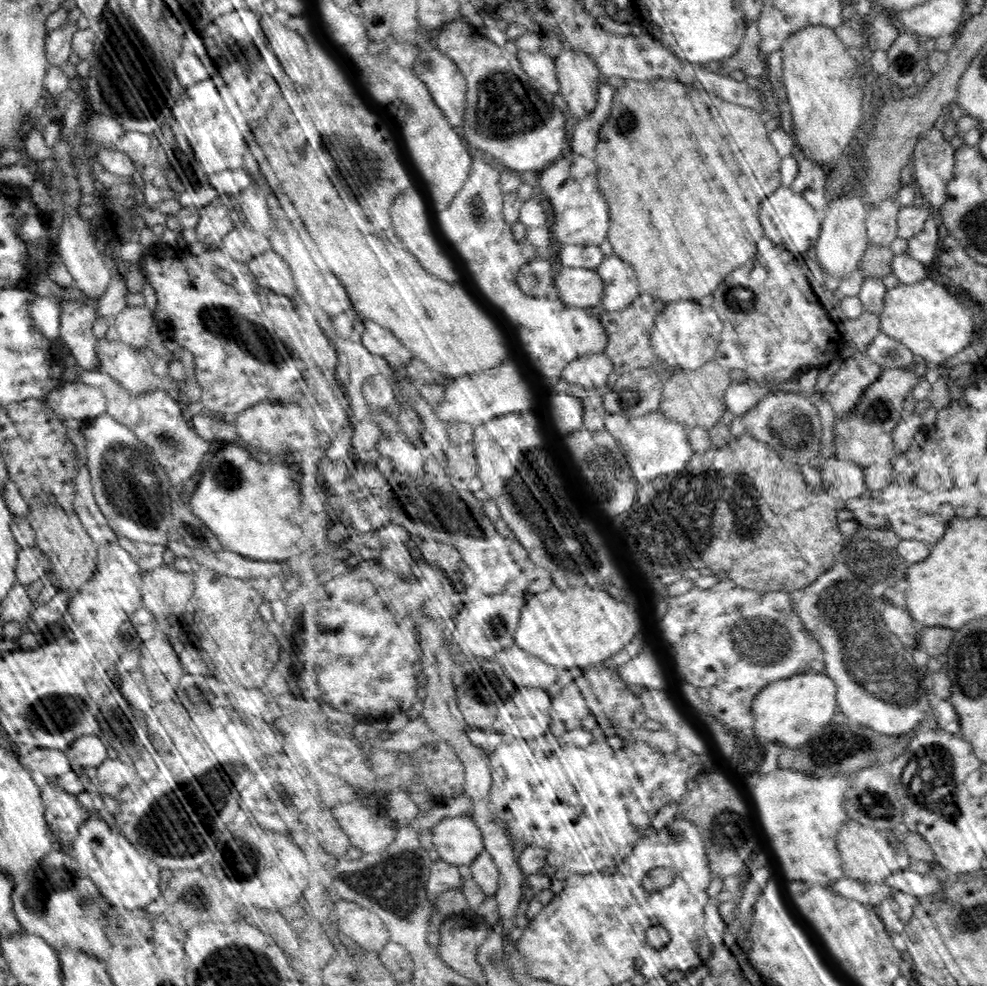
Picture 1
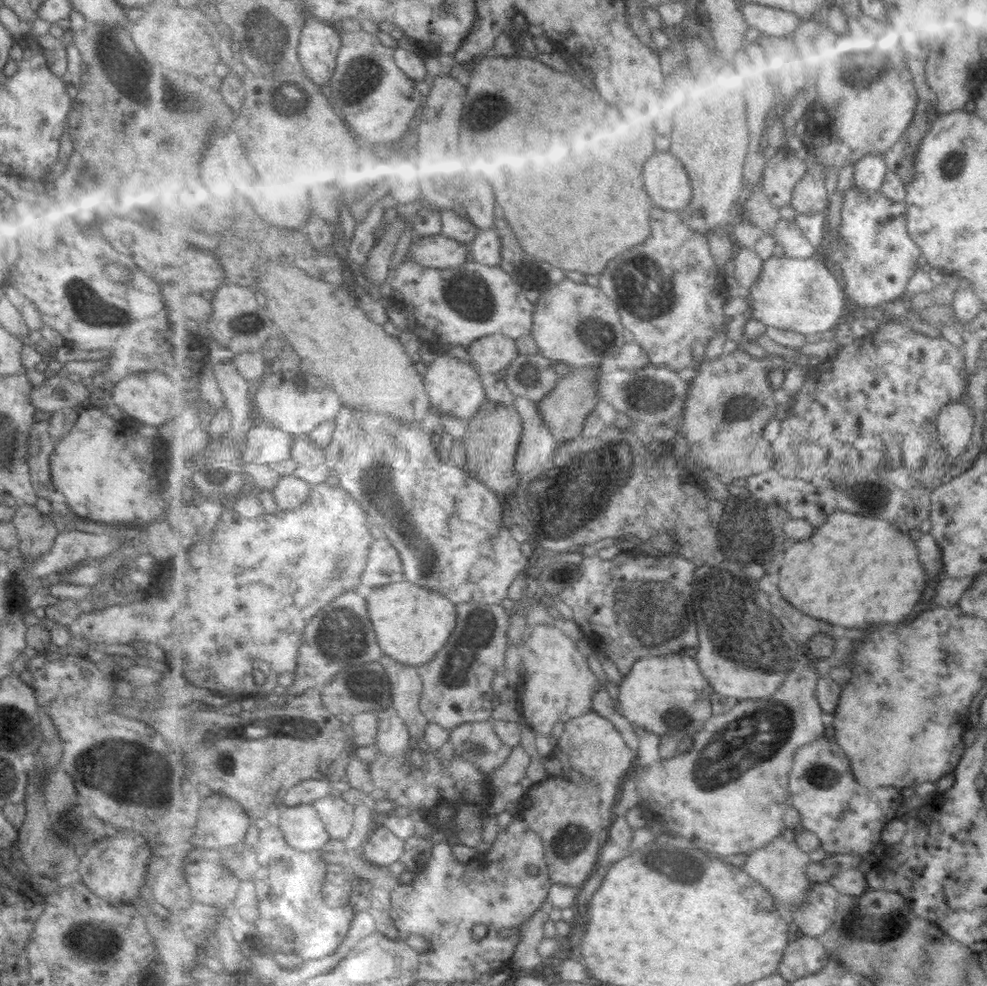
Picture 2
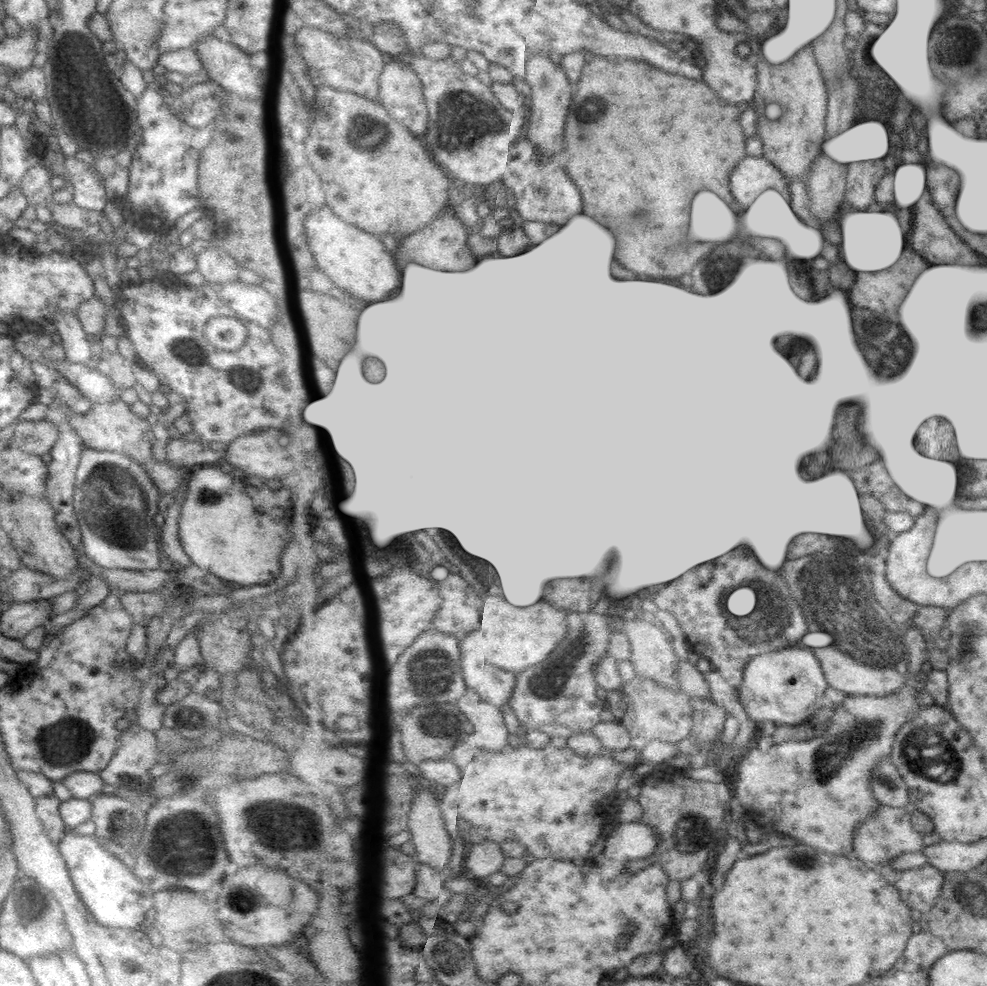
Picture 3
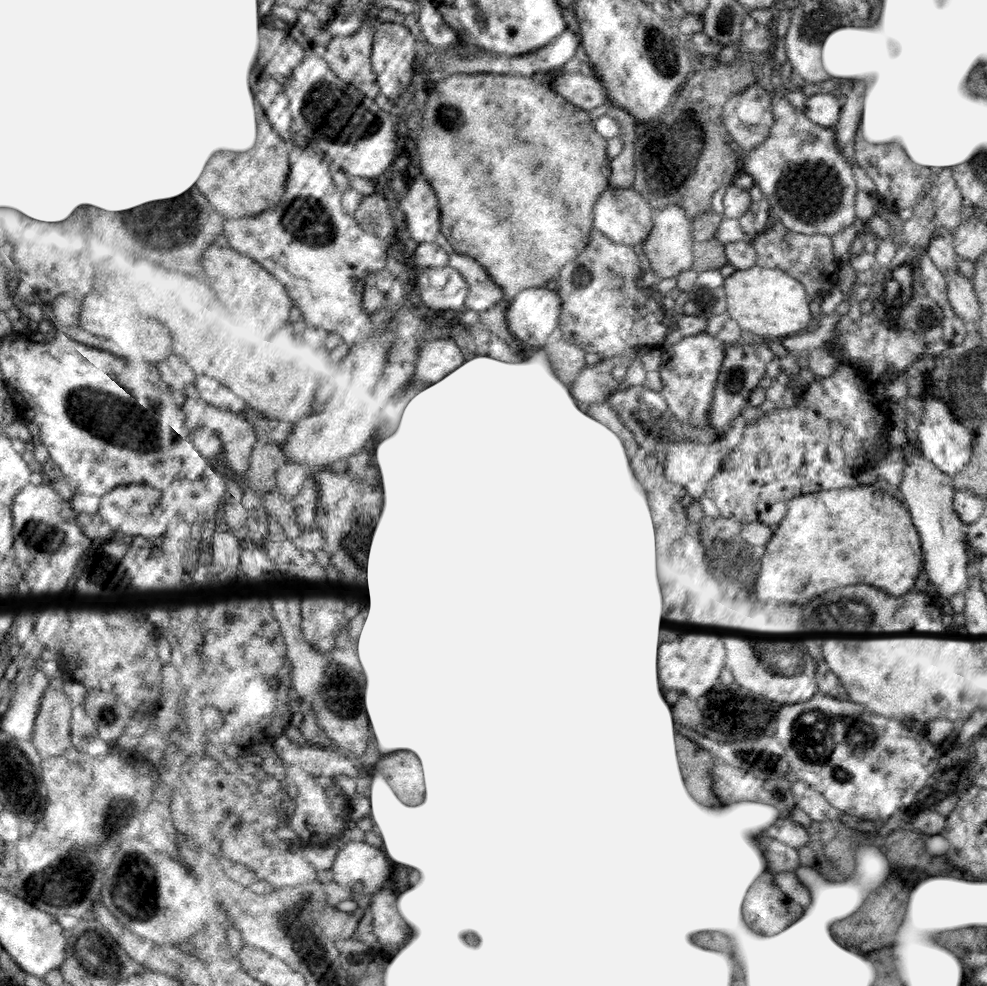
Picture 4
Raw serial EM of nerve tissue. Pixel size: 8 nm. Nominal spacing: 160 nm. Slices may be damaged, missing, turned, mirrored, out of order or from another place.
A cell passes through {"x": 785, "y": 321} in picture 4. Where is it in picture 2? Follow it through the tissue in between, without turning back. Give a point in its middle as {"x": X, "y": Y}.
{"x": 801, "y": 295}

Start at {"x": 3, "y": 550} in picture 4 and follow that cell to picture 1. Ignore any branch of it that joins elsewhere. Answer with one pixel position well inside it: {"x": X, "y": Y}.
{"x": 129, "y": 367}

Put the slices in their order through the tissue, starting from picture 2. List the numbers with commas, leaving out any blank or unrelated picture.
2, 3, 1, 4

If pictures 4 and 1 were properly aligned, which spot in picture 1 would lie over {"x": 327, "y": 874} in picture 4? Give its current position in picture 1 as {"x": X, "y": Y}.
{"x": 434, "y": 841}

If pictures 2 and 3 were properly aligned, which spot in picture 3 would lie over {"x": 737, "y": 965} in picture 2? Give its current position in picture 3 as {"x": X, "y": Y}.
{"x": 861, "y": 957}

